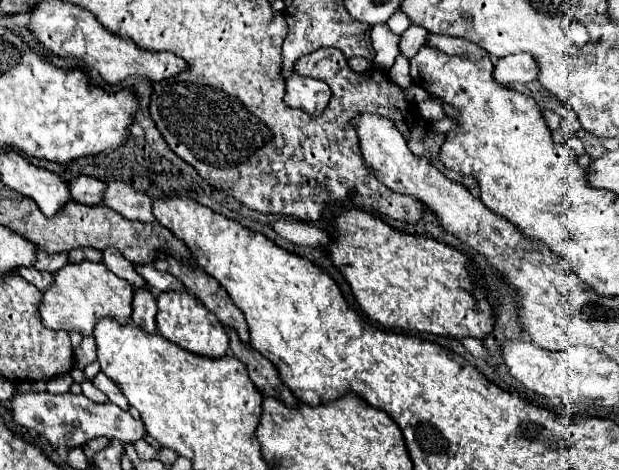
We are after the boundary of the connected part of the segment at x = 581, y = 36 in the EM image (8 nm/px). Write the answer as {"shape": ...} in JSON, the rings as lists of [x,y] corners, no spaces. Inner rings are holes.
{"shape":[[[573,21],[573,23],[563,23],[563,25],[567,27],[571,39],[573,39],[577,45],[583,45],[583,43],[589,39],[589,37],[587,37],[587,29],[585,29],[583,25],[579,25],[577,21]]]}

